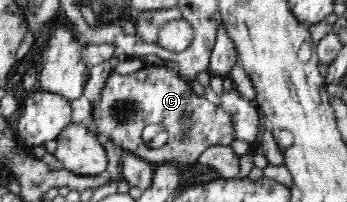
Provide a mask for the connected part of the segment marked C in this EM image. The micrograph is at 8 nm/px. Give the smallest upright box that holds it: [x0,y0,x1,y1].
[92,65,237,167]

